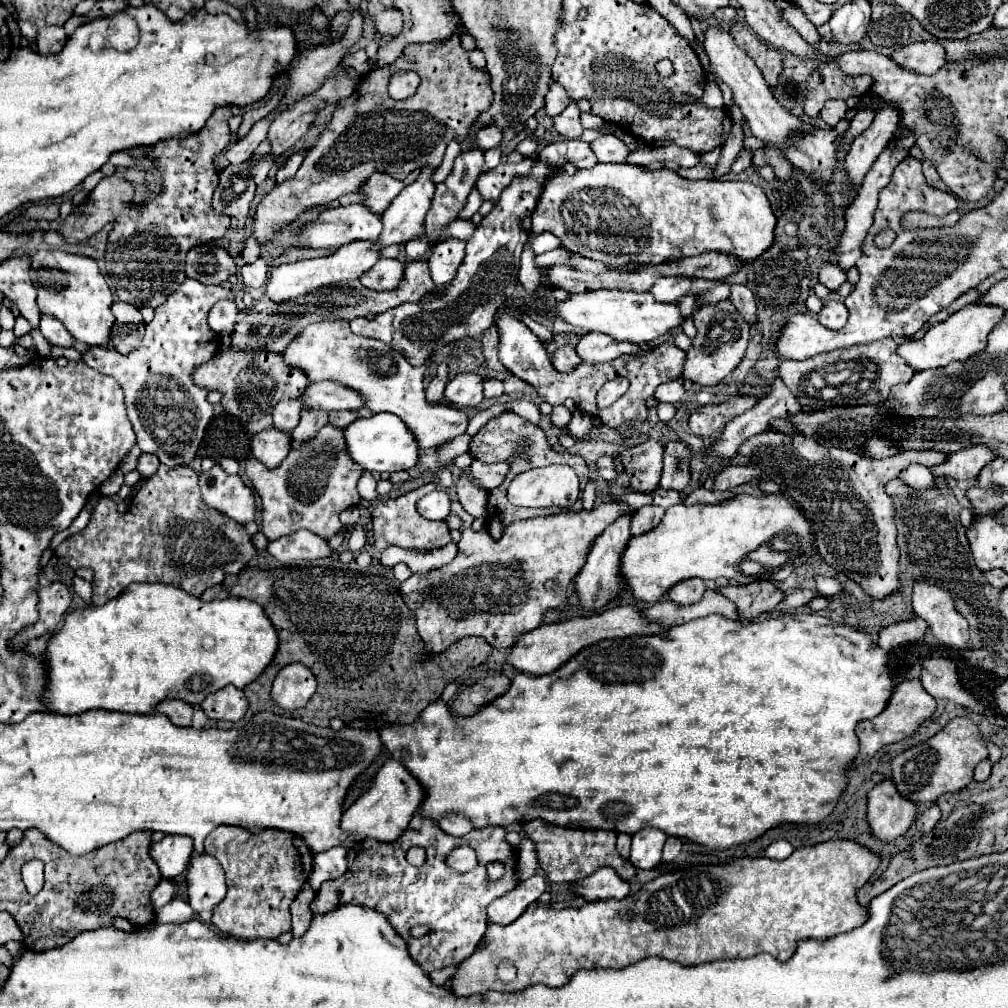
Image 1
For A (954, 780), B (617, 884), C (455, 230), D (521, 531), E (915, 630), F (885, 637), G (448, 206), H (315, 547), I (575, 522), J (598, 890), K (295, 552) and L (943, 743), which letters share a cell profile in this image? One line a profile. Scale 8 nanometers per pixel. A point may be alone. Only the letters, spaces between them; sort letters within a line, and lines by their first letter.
A L
B J
C
D I
E F
G
H K

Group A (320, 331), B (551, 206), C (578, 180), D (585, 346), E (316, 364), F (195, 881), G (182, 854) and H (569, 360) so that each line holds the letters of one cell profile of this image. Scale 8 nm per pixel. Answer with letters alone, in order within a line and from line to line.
A E
B C
D
F
G
H

